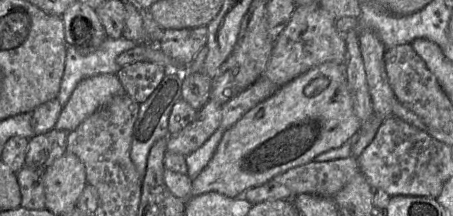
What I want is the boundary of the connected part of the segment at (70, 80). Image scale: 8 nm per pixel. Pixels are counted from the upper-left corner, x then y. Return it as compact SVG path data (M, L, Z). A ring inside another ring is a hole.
M107 37L91 54L81 55L72 46L67 45L64 72L60 84L58 101L63 107L72 92L85 78L98 74L116 74L121 66L117 57L138 46L134 41L124 37L117 39Z

